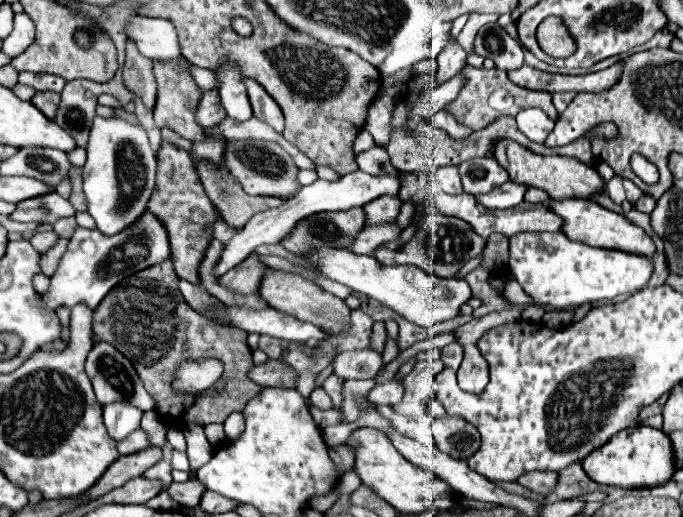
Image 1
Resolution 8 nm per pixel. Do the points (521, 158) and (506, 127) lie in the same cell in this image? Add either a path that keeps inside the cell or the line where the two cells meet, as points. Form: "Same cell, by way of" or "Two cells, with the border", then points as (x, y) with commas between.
Two cells, with the border (493, 156), (496, 143), (503, 140), (512, 140), (540, 155), (568, 156), (578, 159), (578, 161), (586, 163), (586, 165), (596, 165)

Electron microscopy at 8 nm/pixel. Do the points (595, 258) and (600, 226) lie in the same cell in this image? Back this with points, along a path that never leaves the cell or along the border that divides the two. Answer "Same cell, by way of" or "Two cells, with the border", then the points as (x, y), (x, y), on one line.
Two cells, with the border (562, 231), (572, 241), (579, 241), (590, 247), (618, 250), (652, 260)

